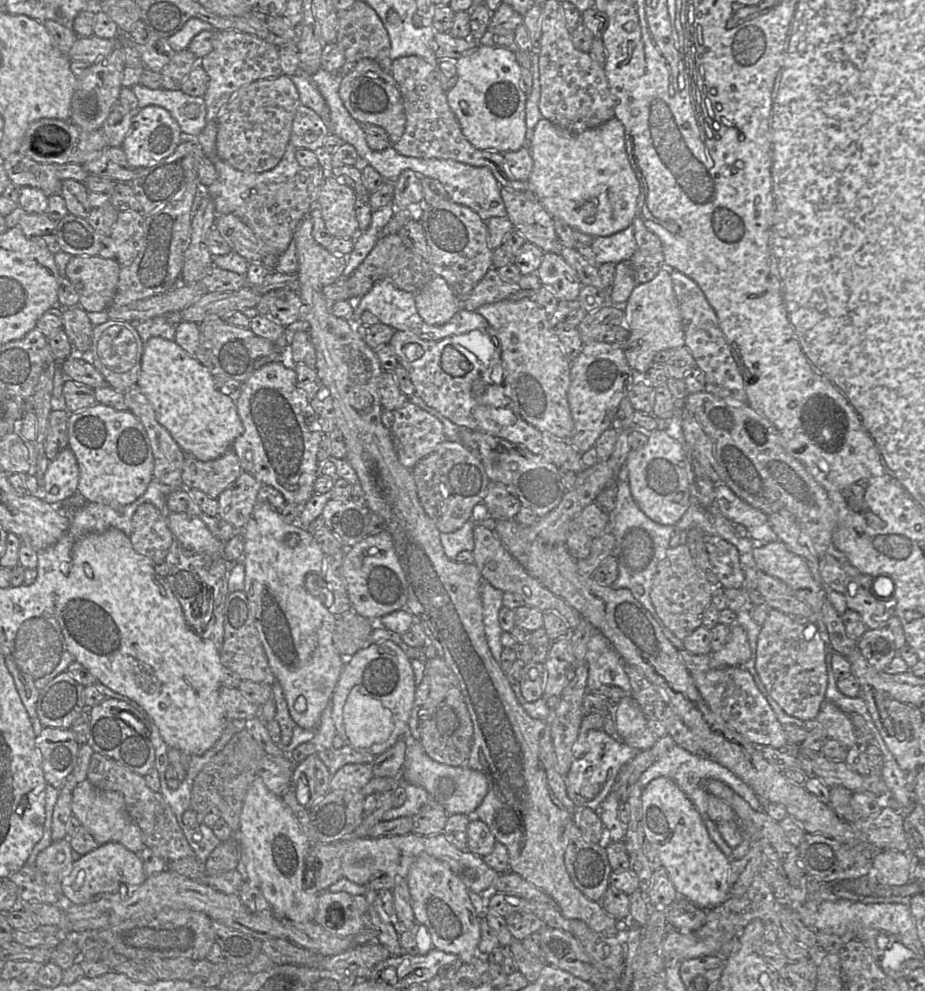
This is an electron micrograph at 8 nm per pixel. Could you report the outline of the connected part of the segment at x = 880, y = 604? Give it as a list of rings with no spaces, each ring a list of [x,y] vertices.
[[[860,573],[847,583],[844,596],[848,609],[857,612],[868,629],[881,629],[887,627],[894,614],[890,600],[880,600],[871,594],[872,579]]]

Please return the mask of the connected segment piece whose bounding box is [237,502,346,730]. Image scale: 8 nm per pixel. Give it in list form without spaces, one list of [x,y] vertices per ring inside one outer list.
[[[256,502],[254,509],[240,531],[244,538],[243,563],[245,567],[245,588],[244,593],[250,601],[252,614],[254,617],[254,625],[257,628],[259,639],[263,645],[267,656],[270,668],[276,678],[276,681],[281,685],[284,697],[287,701],[289,713],[295,724],[303,729],[315,730],[320,722],[323,710],[331,702],[334,689],[337,685],[343,667],[346,663],[345,657],[340,655],[333,643],[333,634],[336,626],[336,616],[305,588],[305,577],[308,573],[316,573],[325,580],[325,554],[314,537],[303,526],[292,525],[285,522],[280,515],[280,512],[272,507],[268,502]]]

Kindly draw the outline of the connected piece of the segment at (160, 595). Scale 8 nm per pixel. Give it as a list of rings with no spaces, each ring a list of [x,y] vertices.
[[[111,527],[103,533],[90,533],[73,545],[71,552],[71,568],[63,581],[56,600],[56,618],[61,627],[66,647],[76,662],[83,665],[99,682],[137,702],[157,726],[159,733],[169,748],[176,748],[191,756],[202,755],[221,737],[229,721],[219,698],[222,687],[223,664],[220,652],[209,639],[202,638],[186,622],[182,606],[174,596],[165,577],[155,571],[154,564],[148,557],[138,553],[132,546],[130,538],[121,530]]]

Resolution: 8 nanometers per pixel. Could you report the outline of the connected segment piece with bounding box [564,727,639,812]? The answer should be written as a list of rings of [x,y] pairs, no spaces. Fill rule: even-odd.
[[[582,729],[572,746],[572,764],[564,777],[568,797],[578,808],[590,808],[599,812],[602,802],[612,791],[622,768],[639,751],[626,745],[616,736],[610,736],[603,729]]]

